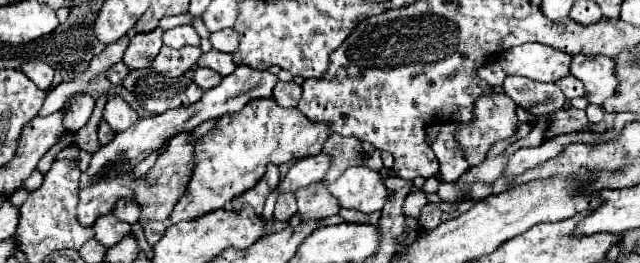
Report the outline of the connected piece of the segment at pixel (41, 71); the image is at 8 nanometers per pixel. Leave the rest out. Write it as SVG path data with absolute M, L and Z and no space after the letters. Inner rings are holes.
M26 62L22 64L22 72L40 88L40 90L48 90L52 86L52 76L54 70L44 64L44 62Z

